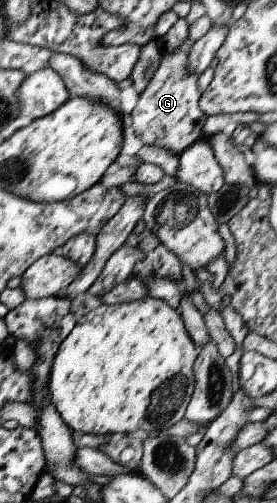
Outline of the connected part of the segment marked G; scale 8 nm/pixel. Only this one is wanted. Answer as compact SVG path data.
M188 36L176 50L162 54L159 61L161 64L155 70L147 88L139 96L139 102L131 113L131 120L135 135L143 145L160 147L180 155L204 135L202 129L207 117L200 108L200 76L188 66L193 44Z

